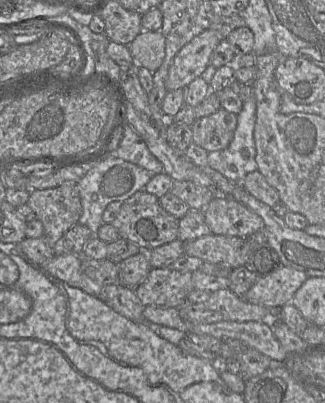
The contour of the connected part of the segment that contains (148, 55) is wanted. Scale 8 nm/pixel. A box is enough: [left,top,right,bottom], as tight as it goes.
[126,30,165,73]

